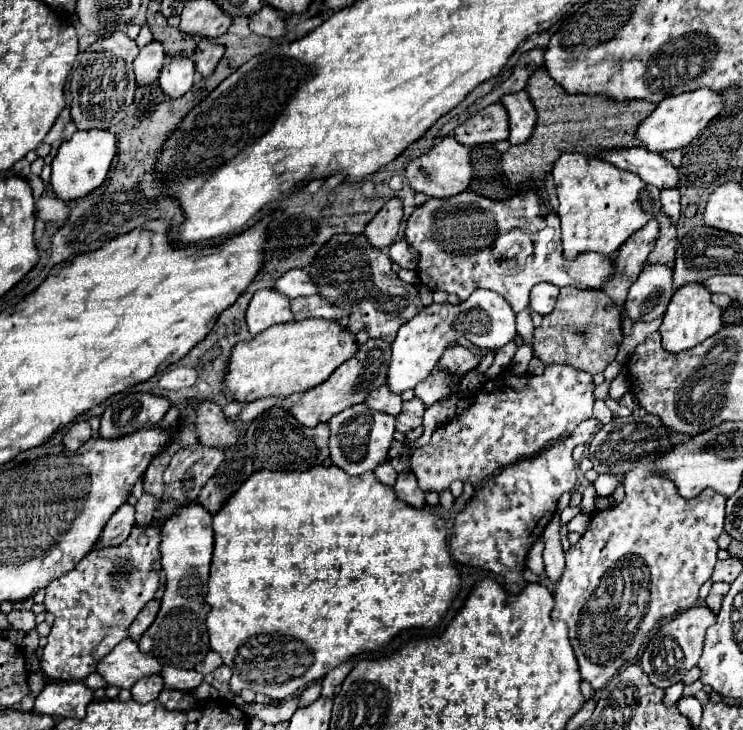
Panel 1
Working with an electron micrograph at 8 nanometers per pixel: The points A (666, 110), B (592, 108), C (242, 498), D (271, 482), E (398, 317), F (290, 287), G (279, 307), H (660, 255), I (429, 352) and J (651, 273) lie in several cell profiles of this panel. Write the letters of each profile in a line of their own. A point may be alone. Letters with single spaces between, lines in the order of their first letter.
A
B
C D
E
F
G
H
I
J

